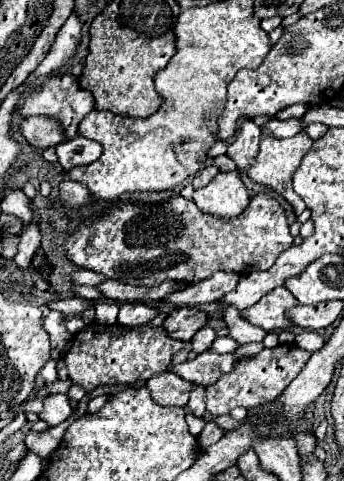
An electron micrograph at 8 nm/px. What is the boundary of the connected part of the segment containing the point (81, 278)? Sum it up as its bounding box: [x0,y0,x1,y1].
[72,270,102,286]

